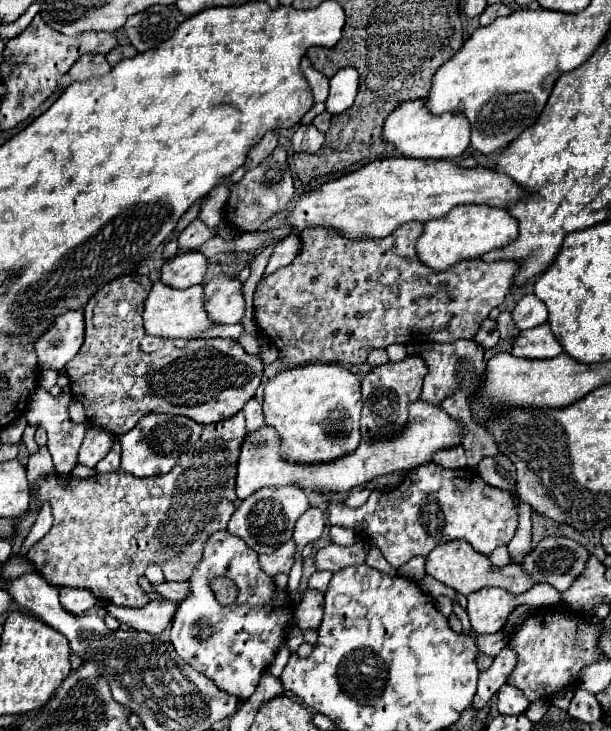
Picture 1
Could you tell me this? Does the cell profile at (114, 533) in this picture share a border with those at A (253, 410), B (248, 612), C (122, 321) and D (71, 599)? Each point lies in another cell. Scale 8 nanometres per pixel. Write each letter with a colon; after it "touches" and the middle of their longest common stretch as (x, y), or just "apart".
A: touches (245, 421)
B: touches (202, 549)
C: touches (224, 419)
D: touches (81, 588)

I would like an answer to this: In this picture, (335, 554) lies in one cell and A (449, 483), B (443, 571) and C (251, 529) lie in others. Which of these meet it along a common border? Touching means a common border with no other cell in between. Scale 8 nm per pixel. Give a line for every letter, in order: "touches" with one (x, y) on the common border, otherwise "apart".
A: touches (365, 541)
B: apart
C: apart

